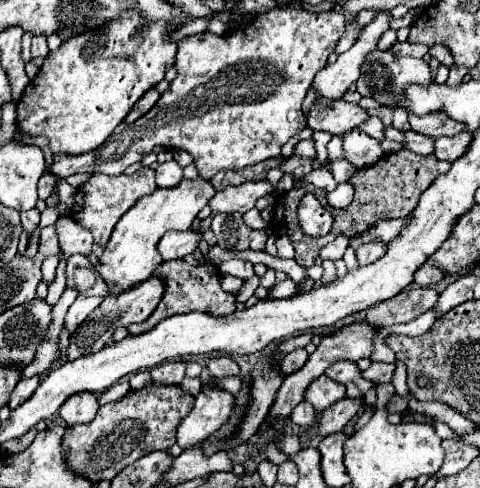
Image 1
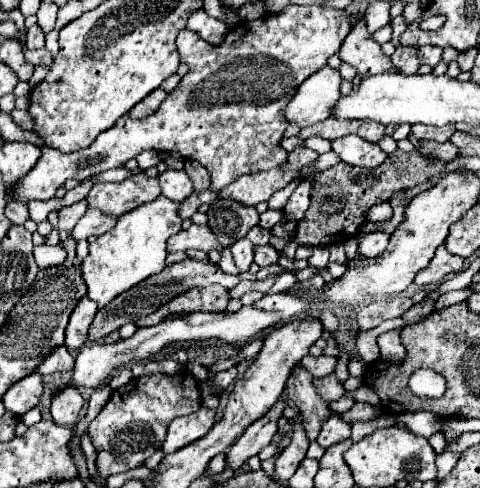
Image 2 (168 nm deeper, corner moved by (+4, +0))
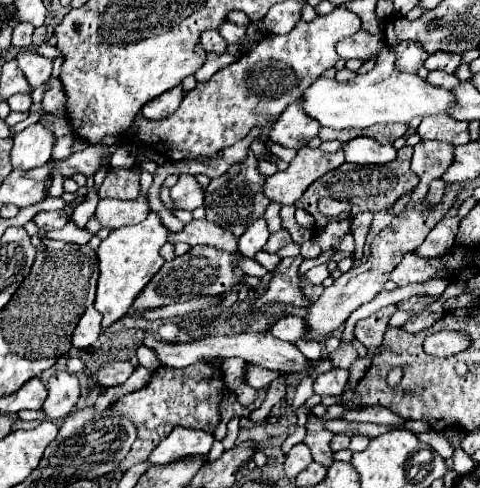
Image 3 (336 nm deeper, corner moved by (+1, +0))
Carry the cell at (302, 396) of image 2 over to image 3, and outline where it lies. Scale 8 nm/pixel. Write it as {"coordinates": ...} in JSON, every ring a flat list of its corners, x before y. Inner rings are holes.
{"coordinates":[[309,413,309,421,307,421,307,437,305,437,305,445,311,449,313,459,317,463,321,463,323,467,329,467,335,459,333,459,333,451,329,449,329,441,333,437,333,433,323,429,325,421,317,419,315,415]]}

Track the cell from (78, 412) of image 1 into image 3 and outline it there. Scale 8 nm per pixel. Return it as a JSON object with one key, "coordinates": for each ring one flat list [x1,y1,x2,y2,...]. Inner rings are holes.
{"coordinates":[[57,371,47,383,47,399,43,403,43,411,47,419,61,421,75,411,75,403,79,399,79,381,77,375,67,371]]}

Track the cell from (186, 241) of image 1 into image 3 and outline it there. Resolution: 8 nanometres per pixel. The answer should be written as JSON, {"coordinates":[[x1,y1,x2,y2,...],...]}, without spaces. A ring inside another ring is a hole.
{"coordinates":[[191,221,187,223,179,233,171,233,169,243,187,243,191,247,195,245,211,245,229,253,237,253,237,237,231,231,221,229,219,225,211,221]]}

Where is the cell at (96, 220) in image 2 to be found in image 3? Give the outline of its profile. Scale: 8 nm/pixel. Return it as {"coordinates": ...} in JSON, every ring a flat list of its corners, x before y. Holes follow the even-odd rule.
{"coordinates":[[139,165,134,167,140,175,141,192,138,198,133,201,121,201,121,199,99,199,97,205,97,219,107,229,119,229,125,225,141,223,149,215,147,205,147,192,153,183,153,175,143,171]]}

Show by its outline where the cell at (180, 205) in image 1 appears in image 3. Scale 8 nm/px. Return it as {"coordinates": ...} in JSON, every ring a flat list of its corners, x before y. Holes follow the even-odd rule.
{"coordinates":[[149,213,149,217,137,225,119,227,111,231,107,239,101,241,101,247,97,249,99,257,99,281,97,281,97,297,95,297,95,309,103,315,103,329,119,321,127,315,133,301,139,297,141,289,153,279,153,275,161,269,165,263,159,255,159,249,167,243,169,231,161,225,157,213]]}

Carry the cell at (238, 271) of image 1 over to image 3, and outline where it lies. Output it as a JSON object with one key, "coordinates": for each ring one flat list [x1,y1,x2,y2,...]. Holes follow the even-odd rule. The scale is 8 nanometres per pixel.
{"coordinates":[[261,217,259,221,255,221,253,225,247,227,247,231,239,237,239,253,243,257,255,257,257,251,261,251,261,247,267,243,269,239,269,229,265,219]]}

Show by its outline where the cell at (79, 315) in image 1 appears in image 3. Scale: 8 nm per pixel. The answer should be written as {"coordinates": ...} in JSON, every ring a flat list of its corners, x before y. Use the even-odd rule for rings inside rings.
{"coordinates":[[91,305,91,307,87,307,81,321,77,323,77,329,73,333,73,345,79,349,91,347,97,341,99,333,101,333,101,317,99,317,97,309,93,309,93,305]]}

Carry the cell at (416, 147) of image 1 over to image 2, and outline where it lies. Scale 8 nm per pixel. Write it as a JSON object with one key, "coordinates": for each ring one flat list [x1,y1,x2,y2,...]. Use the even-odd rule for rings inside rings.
{"coordinates":[[420,141,420,147,416,151,430,151,430,155,434,155,436,159,442,159,442,161,452,161,458,155,458,149,450,141,446,141,446,143]]}

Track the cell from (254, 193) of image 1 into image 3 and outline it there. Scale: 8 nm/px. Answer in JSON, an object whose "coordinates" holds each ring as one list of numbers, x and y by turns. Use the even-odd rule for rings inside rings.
{"coordinates":[[303,147,297,151,295,159,285,171,277,171,275,175,267,177,263,193,271,201,293,205,315,179,323,177,327,171,333,171,343,163,343,149,337,153,325,153,321,149]]}

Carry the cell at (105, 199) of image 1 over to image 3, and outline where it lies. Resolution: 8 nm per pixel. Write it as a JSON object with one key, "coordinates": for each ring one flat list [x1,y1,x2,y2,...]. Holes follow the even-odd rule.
{"coordinates":[[115,167,107,173,103,185,99,187,99,197,135,199,137,195,139,195,139,173,135,169]]}

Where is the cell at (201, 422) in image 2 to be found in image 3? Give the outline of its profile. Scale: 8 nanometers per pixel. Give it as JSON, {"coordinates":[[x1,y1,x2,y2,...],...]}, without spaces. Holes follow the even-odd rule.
{"coordinates":[[177,427,163,439,157,449,147,459,153,465,167,465,171,461,181,461,187,457,203,457,207,459,213,445,213,435,201,429,185,429]]}

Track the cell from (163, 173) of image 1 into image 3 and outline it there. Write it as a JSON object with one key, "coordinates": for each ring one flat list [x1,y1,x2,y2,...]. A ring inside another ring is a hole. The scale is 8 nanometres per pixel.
{"coordinates":[[181,175,179,183,171,187,171,199,179,209,193,211,203,205,203,189,193,175]]}

